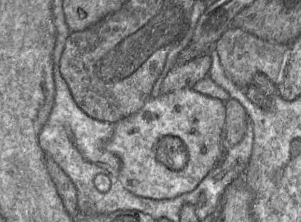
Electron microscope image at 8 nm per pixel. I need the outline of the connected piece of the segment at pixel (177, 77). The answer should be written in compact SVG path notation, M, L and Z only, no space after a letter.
M205 53L183 65L174 65L162 82L161 94L193 88L198 81L208 76L211 63L209 53Z

